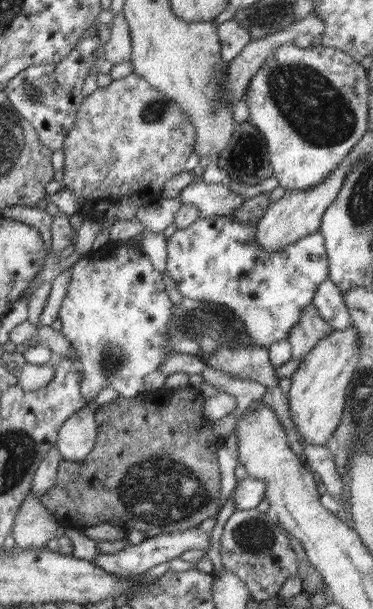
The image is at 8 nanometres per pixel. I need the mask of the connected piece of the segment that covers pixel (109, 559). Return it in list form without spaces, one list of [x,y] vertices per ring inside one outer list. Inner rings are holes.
[[[192,527],[181,532],[162,533],[155,537],[145,538],[141,543],[136,545],[128,543],[125,549],[114,554],[106,554],[98,551],[92,559],[92,563],[94,566],[101,567],[107,573],[119,577],[135,576],[143,574],[143,572],[149,571],[152,567],[165,563],[165,561],[170,562],[171,559],[180,557],[185,550],[199,550],[207,553],[209,549],[209,537],[209,534],[201,532],[198,527]]]

